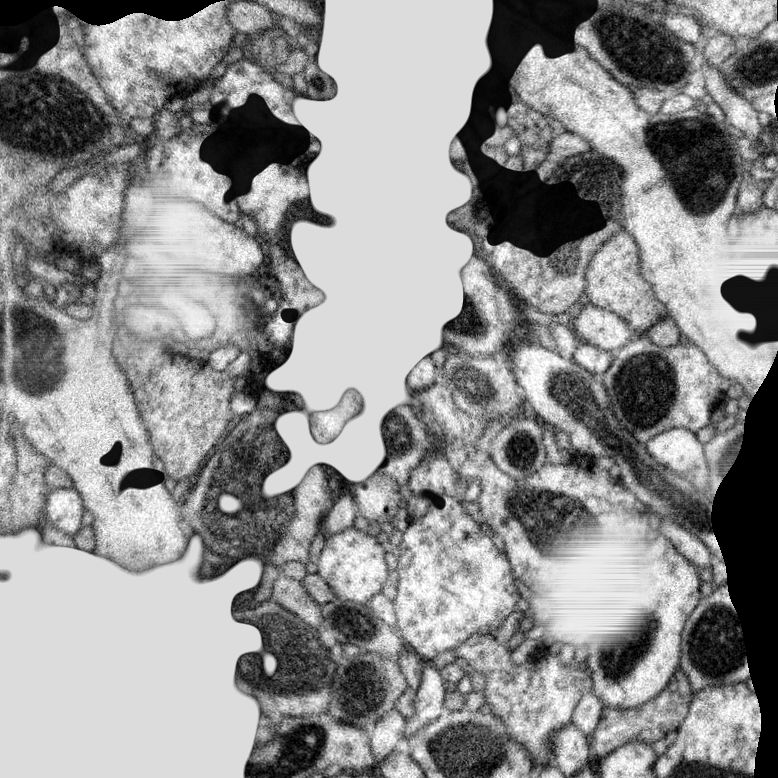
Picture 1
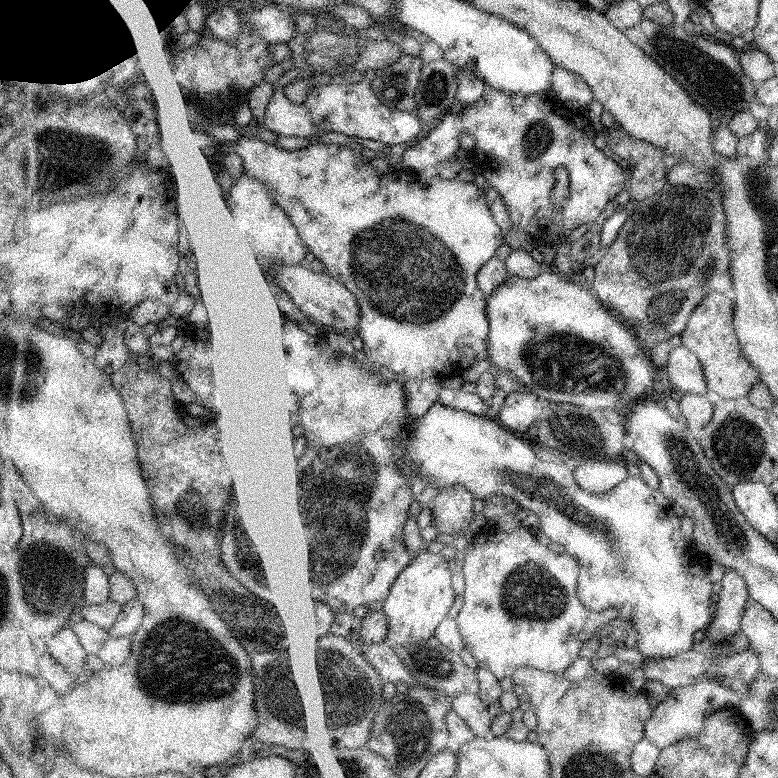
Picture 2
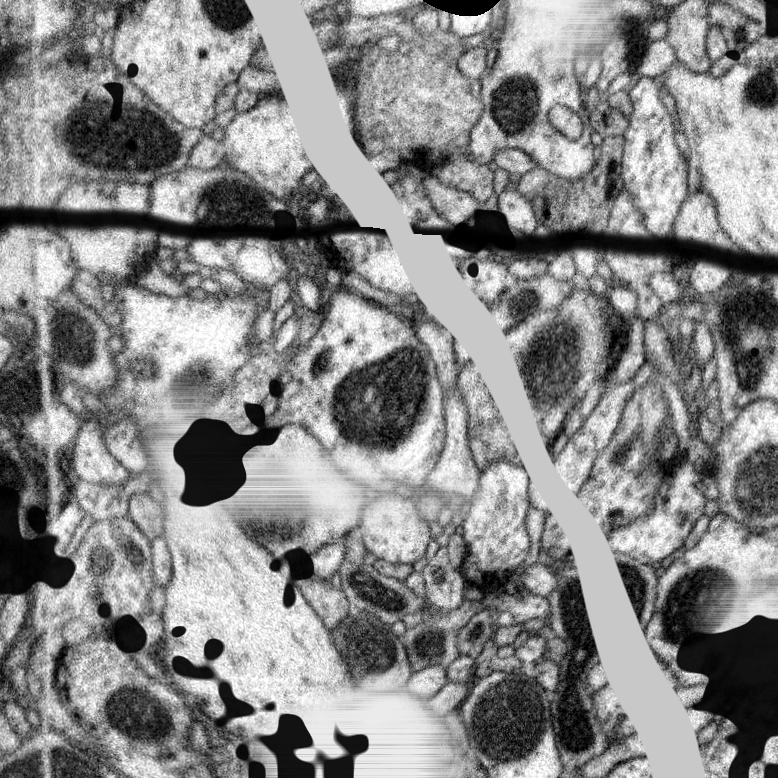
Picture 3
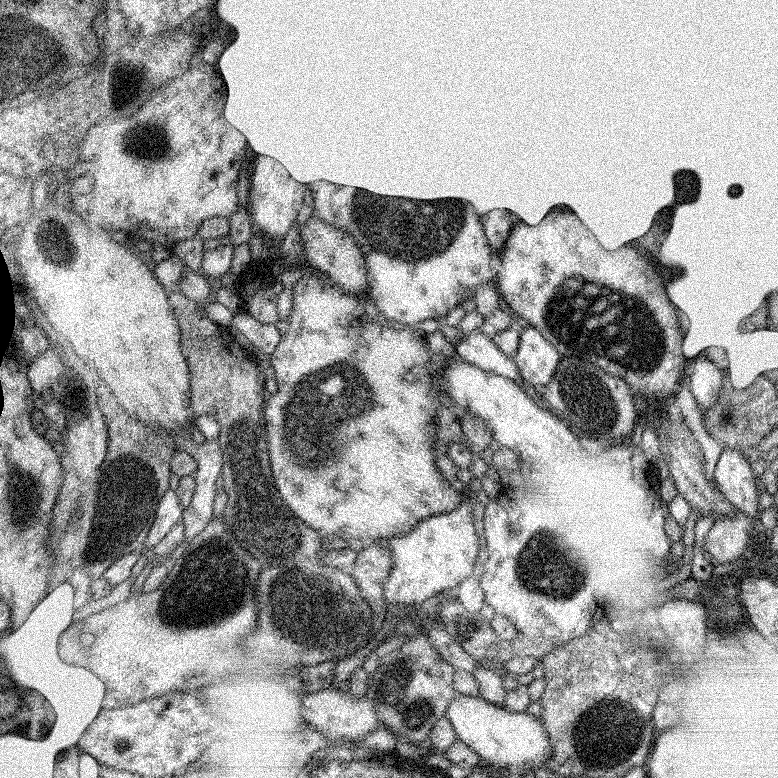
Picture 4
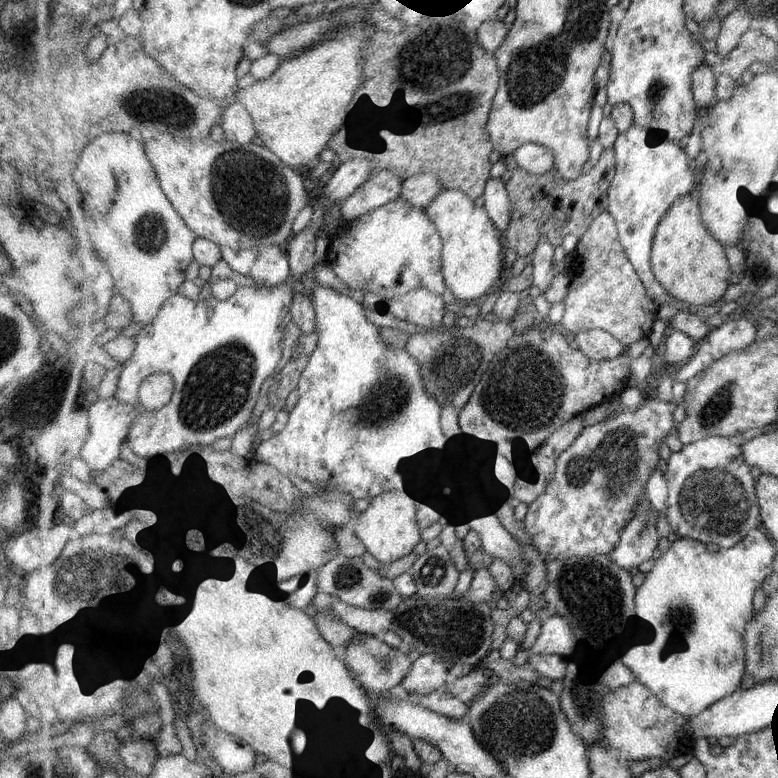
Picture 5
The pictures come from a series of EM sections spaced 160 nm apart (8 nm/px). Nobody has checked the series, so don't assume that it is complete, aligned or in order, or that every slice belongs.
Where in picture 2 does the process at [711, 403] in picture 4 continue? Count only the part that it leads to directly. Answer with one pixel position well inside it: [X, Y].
[697, 410]

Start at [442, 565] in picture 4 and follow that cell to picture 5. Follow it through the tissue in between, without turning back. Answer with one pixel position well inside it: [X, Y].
[389, 524]

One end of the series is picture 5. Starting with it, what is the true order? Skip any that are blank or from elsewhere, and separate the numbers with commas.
5, 3, 1, 2, 4

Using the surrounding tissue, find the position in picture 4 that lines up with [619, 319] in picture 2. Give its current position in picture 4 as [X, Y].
[633, 262]

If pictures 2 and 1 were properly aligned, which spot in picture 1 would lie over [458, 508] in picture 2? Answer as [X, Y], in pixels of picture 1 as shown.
[382, 484]

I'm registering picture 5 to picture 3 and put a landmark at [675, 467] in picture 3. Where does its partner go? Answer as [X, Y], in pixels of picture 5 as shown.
[637, 483]

